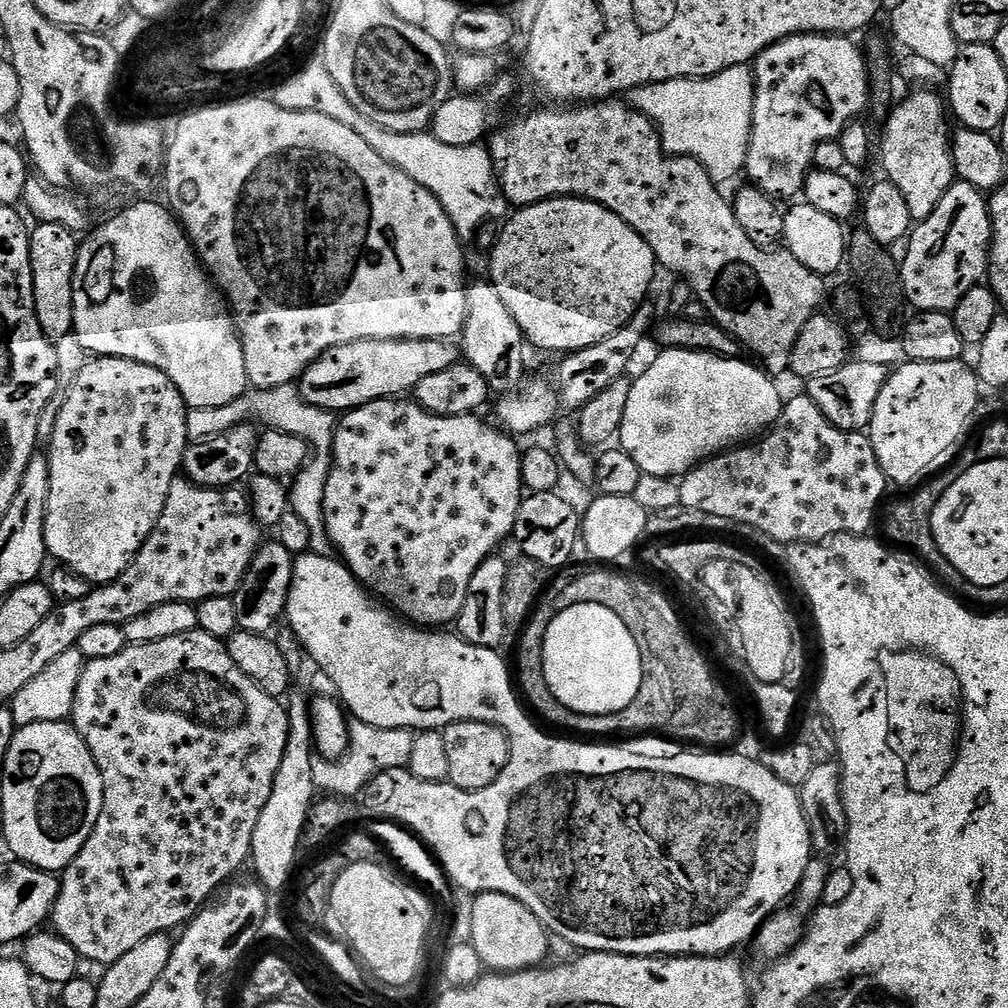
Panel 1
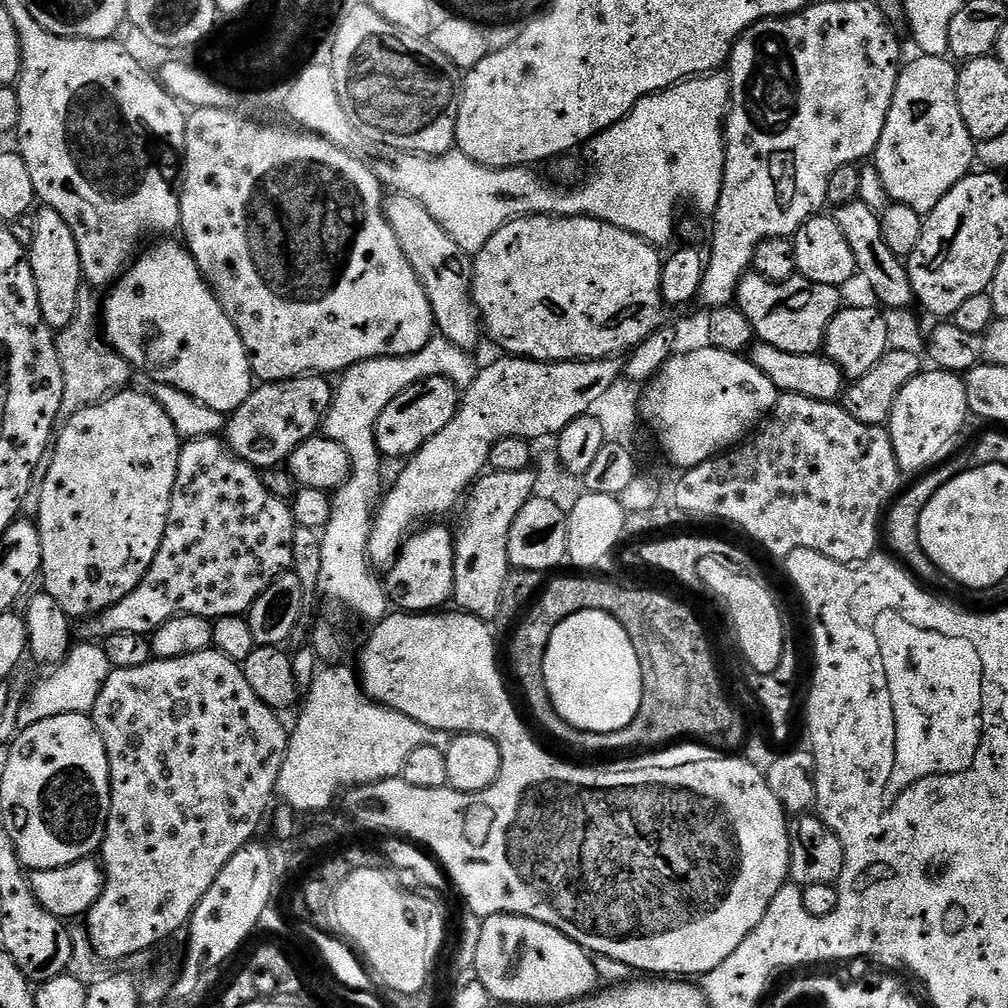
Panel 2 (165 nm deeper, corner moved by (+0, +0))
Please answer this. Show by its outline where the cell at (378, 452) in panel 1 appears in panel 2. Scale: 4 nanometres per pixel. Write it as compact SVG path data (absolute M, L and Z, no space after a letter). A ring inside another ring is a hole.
M436 526L421 527L404 541L404 547L383 577L384 591L388 593L389 601L401 612L431 614L443 609L447 605L444 603L453 599L456 553L454 532L451 527L432 527Z

